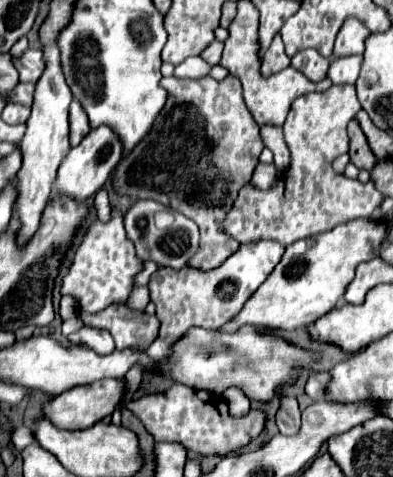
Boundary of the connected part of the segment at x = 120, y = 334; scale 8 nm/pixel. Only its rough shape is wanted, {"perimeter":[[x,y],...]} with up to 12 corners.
{"perimeter":[[127,303],[81,311],[89,327],[109,331],[117,349],[147,349],[155,315],[137,317]]}

